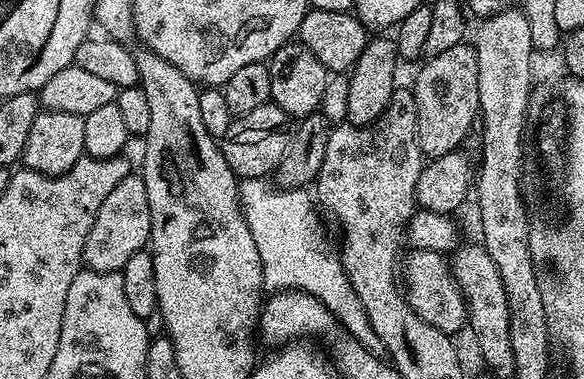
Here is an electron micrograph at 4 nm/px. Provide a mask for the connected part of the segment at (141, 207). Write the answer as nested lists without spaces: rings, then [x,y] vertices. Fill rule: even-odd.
[[[131,174],[112,189],[108,198],[104,198],[104,203],[96,214],[96,222],[92,222],[92,230],[88,230],[82,263],[92,272],[121,272],[124,262],[128,262],[132,254],[143,251],[149,239],[148,190],[141,175]]]

